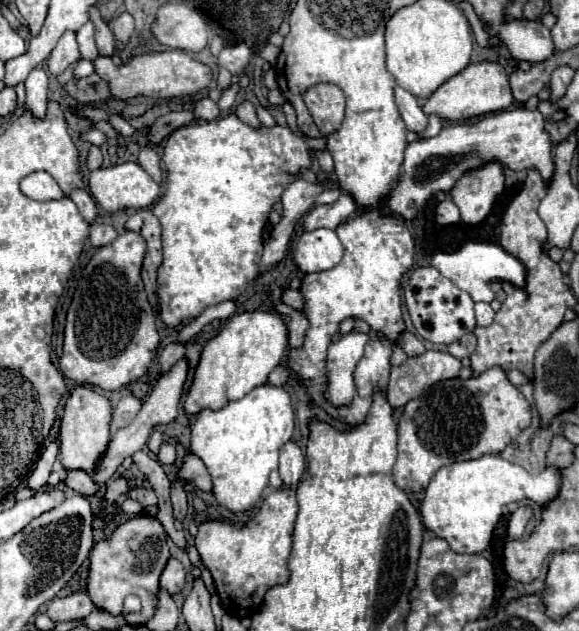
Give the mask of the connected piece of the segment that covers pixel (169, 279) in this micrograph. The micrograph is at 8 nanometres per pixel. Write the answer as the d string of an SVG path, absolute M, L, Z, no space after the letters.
M228 115L228 117L220 117L216 121L210 123L198 123L198 125L188 125L188 127L180 127L176 129L164 147L164 163L168 169L168 177L166 177L166 187L164 187L164 195L156 201L152 213L158 215L160 223L162 223L162 247L164 247L164 261L162 267L158 269L158 297L160 297L160 319L174 327L180 325L186 319L194 319L198 317L206 307L210 305L218 305L222 301L228 299L236 299L256 277L258 277L258 267L260 267L260 259L262 259L262 249L264 249L264 241L262 241L262 229L268 221L268 213L272 209L272 205L276 201L280 201L282 191L286 189L286 185L290 185L292 181L296 181L300 175L298 171L302 167L310 167L310 151L308 147L314 149L324 149L326 147L326 139L308 139L308 137L296 137L288 127L262 127L262 129L252 129L248 125L244 125L236 115Z

